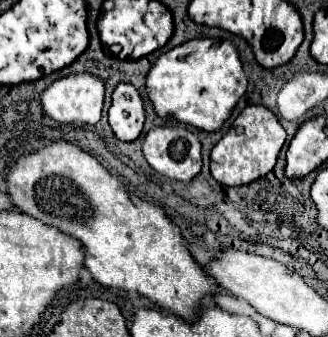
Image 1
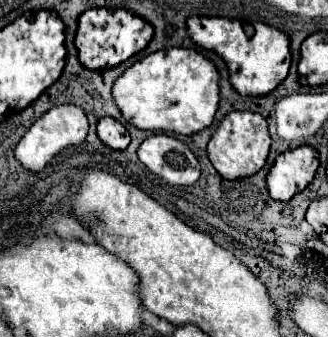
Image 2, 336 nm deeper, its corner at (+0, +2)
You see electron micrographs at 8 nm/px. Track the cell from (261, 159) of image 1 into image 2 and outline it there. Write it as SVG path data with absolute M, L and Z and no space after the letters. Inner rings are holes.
M248 110L230 112L224 116L218 130L212 134L208 142L208 158L222 178L226 180L246 178L246 176L256 174L266 164L270 144L272 144L272 138L268 132L268 122L262 114L248 112Z

